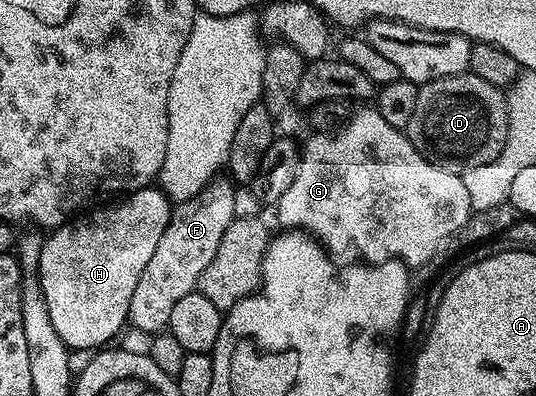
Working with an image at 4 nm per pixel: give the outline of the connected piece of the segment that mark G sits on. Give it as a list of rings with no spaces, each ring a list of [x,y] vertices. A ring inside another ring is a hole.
[[[364,105],[361,107],[364,107],[361,111],[353,110],[347,122],[335,133],[313,134],[311,136],[313,139],[308,144],[303,144],[298,173],[294,173],[294,181],[290,184],[290,189],[286,189],[286,193],[282,193],[279,203],[275,204],[274,211],[276,211],[277,217],[280,218],[281,228],[299,229],[311,235],[313,239],[323,244],[328,254],[333,257],[339,257],[341,260],[344,258],[344,261],[357,259],[368,265],[398,259],[409,268],[421,267],[424,263],[432,262],[434,253],[438,253],[440,246],[444,243],[451,244],[452,239],[459,236],[460,231],[472,218],[474,212],[470,205],[470,196],[467,193],[466,185],[463,178],[455,170],[431,163],[425,155],[418,153],[418,149],[414,149],[414,145],[408,140],[407,134],[401,128],[386,125],[386,120],[376,112],[375,106]]]

